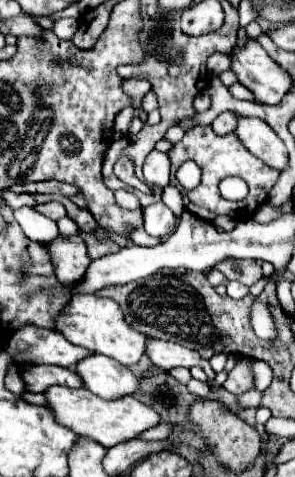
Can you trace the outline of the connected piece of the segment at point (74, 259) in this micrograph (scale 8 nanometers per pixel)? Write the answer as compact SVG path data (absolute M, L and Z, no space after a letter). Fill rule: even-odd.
M60 235L52 243L48 243L48 247L50 247L54 267L56 267L56 277L60 279L62 285L72 289L76 283L84 279L86 269L92 263L92 259L88 257L84 239Z

